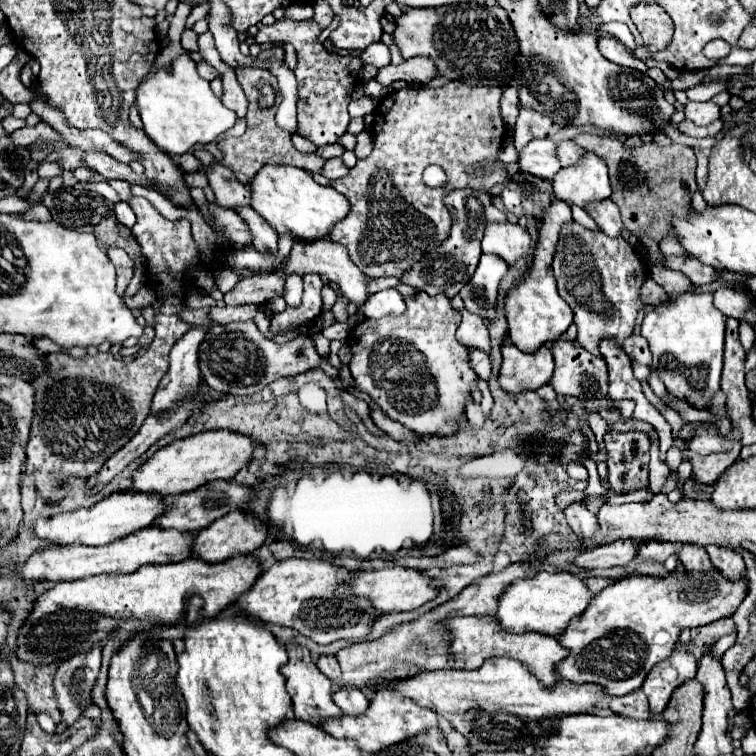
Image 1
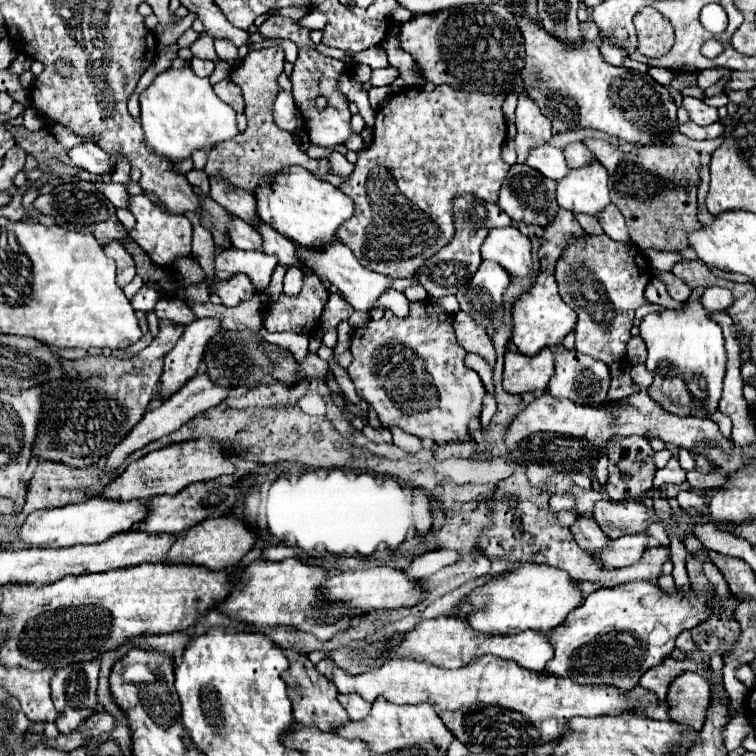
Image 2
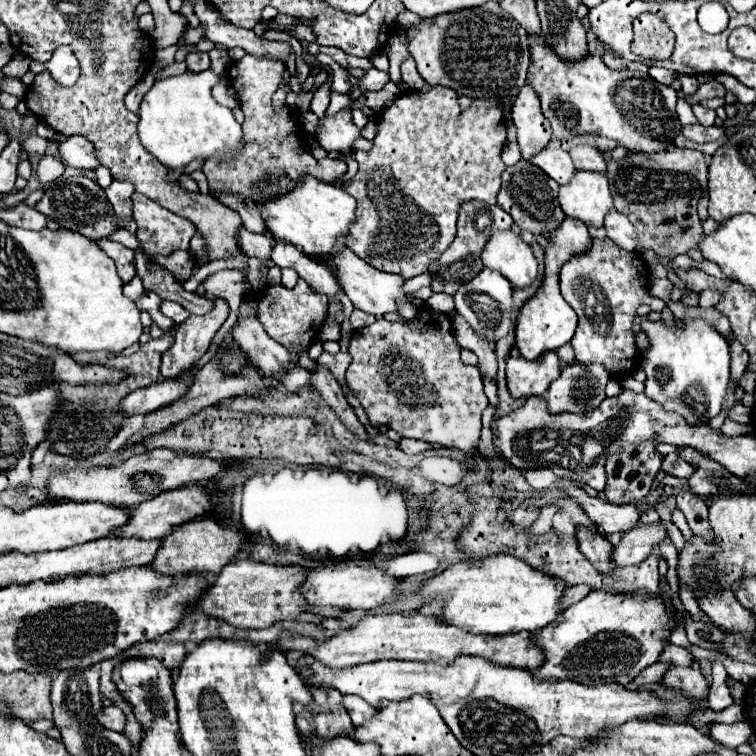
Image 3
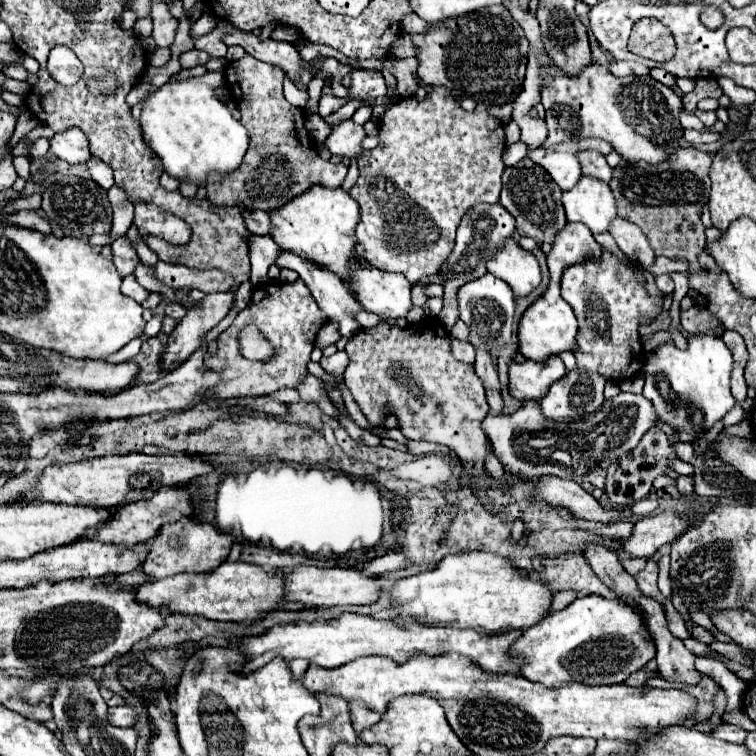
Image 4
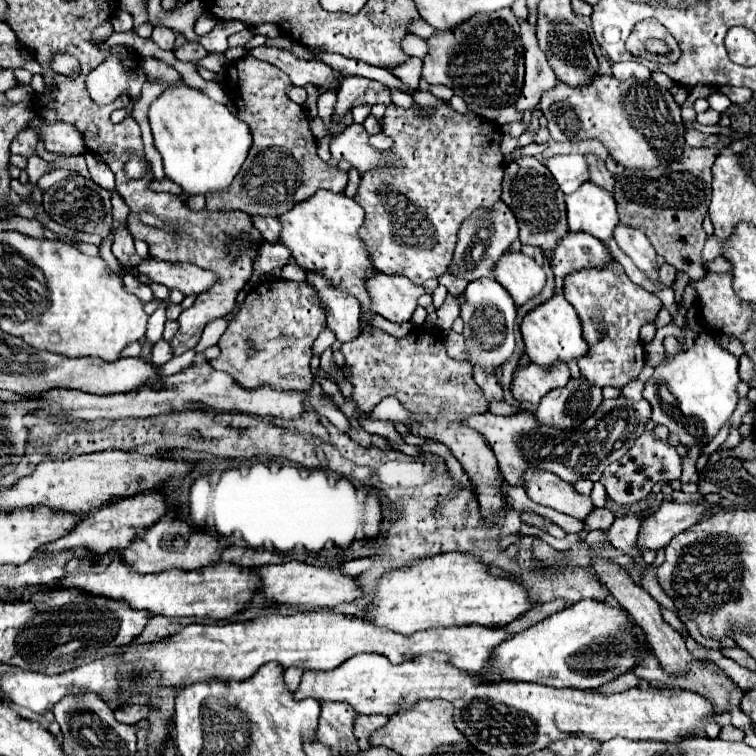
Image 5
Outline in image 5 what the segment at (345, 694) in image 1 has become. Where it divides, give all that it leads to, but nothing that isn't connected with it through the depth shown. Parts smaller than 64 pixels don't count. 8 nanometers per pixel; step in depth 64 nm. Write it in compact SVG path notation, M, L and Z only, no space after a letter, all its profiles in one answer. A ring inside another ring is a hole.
M356 714L356 720L354 720L354 736L358 740L360 750L370 748L368 736L372 732L376 732L378 728L382 728L386 722L388 722L388 716L360 716L360 714Z

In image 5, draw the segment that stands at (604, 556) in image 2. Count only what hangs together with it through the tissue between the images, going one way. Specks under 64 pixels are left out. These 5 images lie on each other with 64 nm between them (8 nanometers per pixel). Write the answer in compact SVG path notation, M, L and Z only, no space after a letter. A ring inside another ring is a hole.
M664 502L654 514L646 516L640 524L638 538L634 546L644 550L660 550L664 548L676 534L688 530L696 524L704 514L702 504L678 504Z

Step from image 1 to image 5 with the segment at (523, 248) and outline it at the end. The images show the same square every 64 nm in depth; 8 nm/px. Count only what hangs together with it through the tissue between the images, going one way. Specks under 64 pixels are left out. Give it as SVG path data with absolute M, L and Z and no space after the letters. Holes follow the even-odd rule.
M522 252L502 254L496 262L494 278L500 280L500 284L510 292L516 306L528 302L546 284L544 270L534 262L534 258Z

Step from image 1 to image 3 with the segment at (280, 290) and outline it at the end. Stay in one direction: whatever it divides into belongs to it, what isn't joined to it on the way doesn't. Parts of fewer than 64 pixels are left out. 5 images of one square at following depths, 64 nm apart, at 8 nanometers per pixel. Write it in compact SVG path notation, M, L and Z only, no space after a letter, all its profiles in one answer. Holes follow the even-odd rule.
M220 270L220 272L212 274L212 276L208 276L202 284L206 286L206 292L210 292L210 294L214 294L214 296L228 302L230 312L220 330L224 328L232 336L231 329L237 320L232 318L234 318L236 310L240 308L240 302L242 302L244 294L246 294L246 290L244 290L246 276L240 270Z

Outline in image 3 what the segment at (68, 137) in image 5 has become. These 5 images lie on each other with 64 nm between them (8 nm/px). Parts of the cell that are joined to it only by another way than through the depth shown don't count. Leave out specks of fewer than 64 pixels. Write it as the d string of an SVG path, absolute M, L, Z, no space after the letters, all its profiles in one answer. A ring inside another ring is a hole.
M70 136L66 142L60 142L60 158L64 164L84 170L96 170L100 166L94 144L82 136Z

